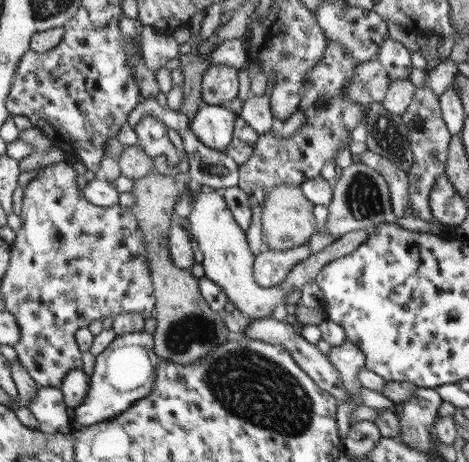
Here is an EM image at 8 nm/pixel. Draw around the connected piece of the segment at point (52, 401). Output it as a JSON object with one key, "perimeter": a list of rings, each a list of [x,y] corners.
{"perimeter":[[[39,387],[37,395],[28,404],[28,408],[47,430],[70,433],[74,427],[71,410],[59,388]]]}

